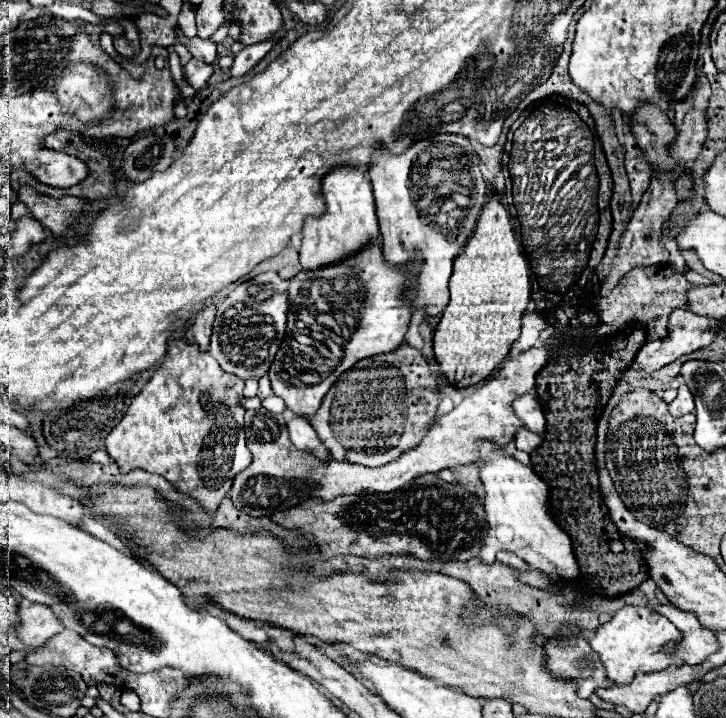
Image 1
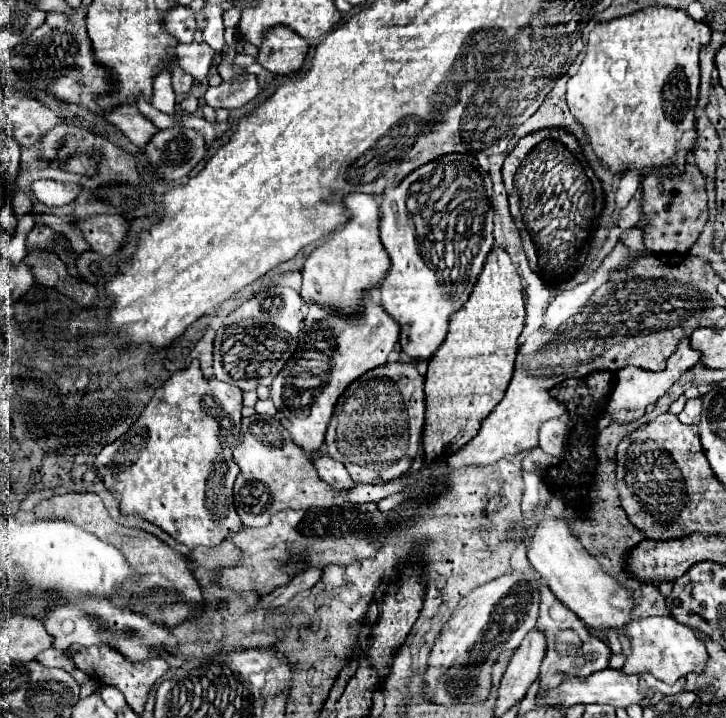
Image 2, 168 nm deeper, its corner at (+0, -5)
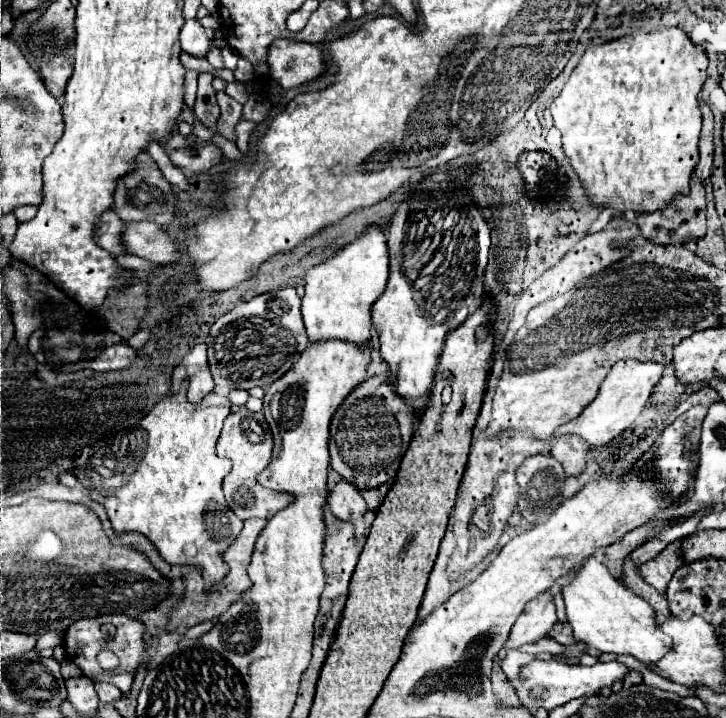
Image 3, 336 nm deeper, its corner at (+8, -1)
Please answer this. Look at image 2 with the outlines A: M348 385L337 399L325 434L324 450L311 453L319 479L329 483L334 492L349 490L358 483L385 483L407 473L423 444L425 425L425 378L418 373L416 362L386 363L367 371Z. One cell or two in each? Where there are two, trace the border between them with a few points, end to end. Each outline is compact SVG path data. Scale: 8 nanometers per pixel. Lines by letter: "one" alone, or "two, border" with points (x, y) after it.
A: two, border (323, 450), (343, 465), (354, 482)

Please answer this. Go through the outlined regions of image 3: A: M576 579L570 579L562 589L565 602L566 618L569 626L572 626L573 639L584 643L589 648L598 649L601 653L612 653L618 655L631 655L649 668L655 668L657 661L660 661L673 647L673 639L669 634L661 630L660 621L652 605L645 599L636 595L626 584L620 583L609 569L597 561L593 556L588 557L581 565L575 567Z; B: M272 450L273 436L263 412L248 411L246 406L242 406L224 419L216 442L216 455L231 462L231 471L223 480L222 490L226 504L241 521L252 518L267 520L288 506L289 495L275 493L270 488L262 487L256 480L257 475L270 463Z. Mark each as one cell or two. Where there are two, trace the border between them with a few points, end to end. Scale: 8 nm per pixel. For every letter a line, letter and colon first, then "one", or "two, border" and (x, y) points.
A: one
B: one

